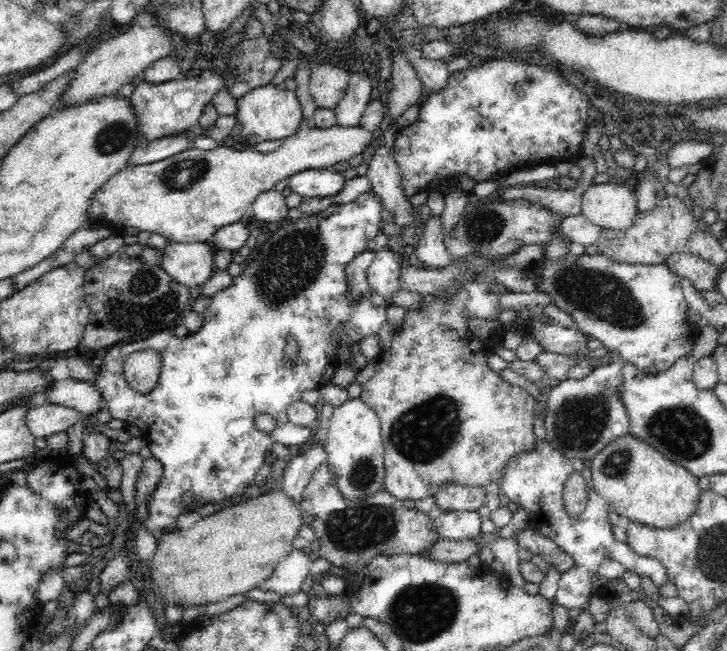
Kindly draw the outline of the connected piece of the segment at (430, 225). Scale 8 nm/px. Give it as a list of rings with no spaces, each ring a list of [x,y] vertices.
[[[434,215],[428,219],[424,232],[419,238],[418,246],[414,252],[418,260],[427,268],[442,268],[452,263],[457,263],[458,258],[454,257],[445,247],[445,235],[441,227],[441,215]]]

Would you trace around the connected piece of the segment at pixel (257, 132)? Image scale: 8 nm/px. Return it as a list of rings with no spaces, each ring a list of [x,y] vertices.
[[[274,84],[258,87],[246,96],[237,99],[236,121],[242,127],[242,134],[254,136],[258,140],[284,140],[294,136],[303,120],[300,102],[295,92]]]

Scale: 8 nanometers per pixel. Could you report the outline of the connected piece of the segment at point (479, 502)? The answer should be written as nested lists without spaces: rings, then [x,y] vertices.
[[[448,482],[440,488],[433,496],[435,498],[434,512],[441,513],[444,511],[477,511],[484,506],[484,498],[487,489],[484,487],[462,487],[458,483]]]

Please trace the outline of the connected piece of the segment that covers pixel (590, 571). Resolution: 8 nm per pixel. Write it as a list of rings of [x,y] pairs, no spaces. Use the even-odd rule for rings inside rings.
[[[536,439],[531,451],[516,455],[508,462],[501,480],[502,492],[510,502],[516,502],[524,508],[529,516],[530,526],[550,538],[574,559],[574,569],[560,576],[555,600],[566,609],[577,608],[580,611],[585,611],[590,606],[593,595],[591,579],[604,560],[620,562],[626,571],[650,578],[658,589],[669,581],[667,569],[660,560],[641,556],[633,552],[627,543],[616,541],[613,526],[608,520],[611,508],[594,489],[591,470],[587,465],[584,459],[565,457],[547,440],[542,442]],[[572,473],[580,474],[587,484],[587,503],[579,516],[570,516],[564,510],[563,484]]]

